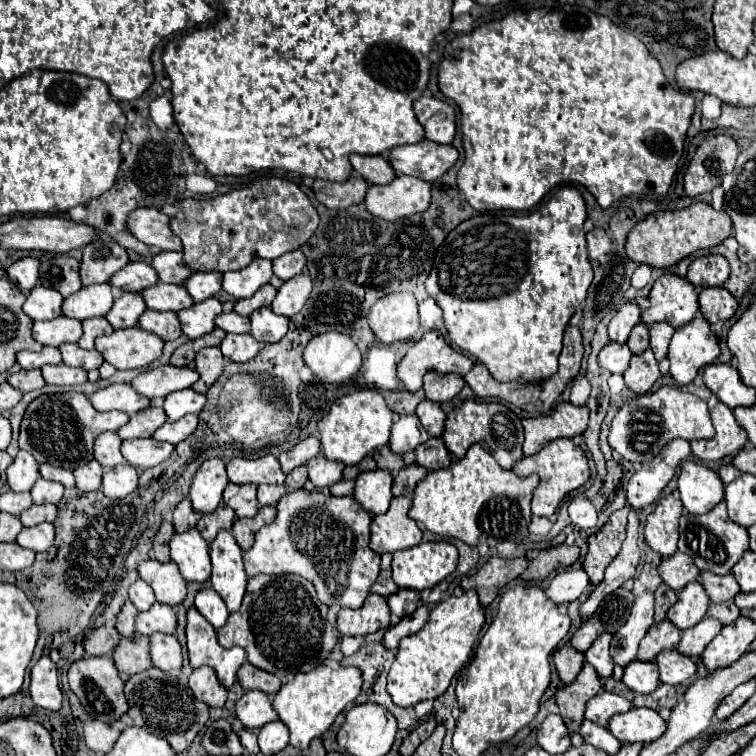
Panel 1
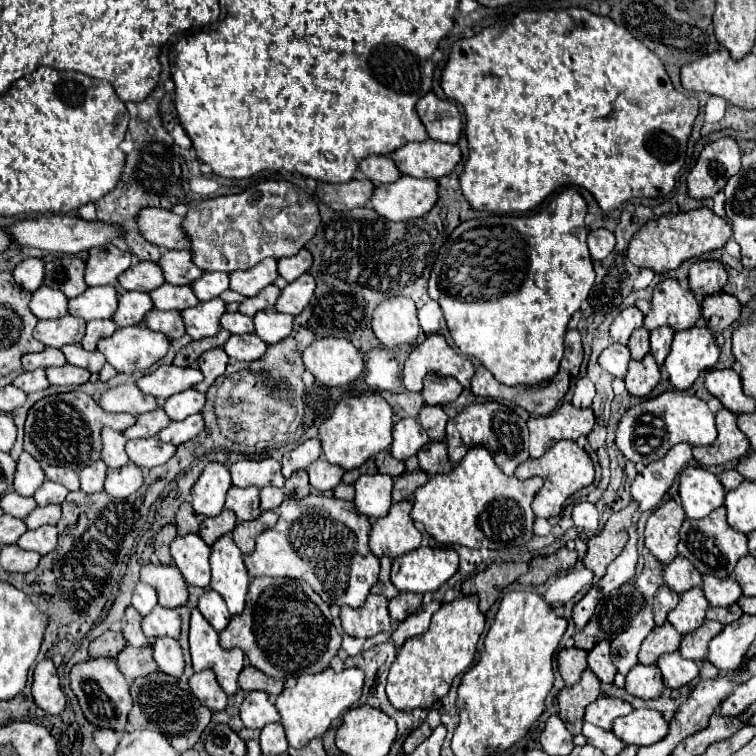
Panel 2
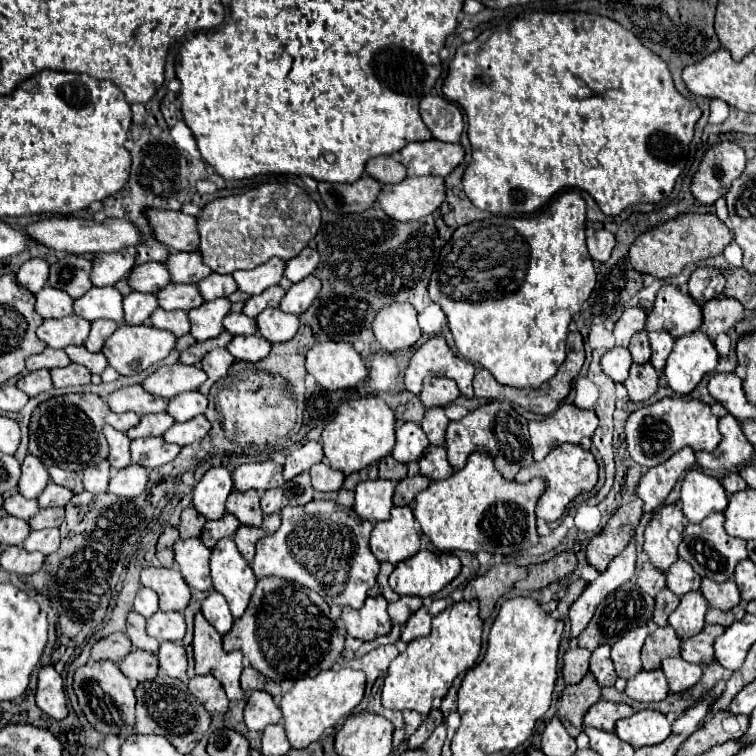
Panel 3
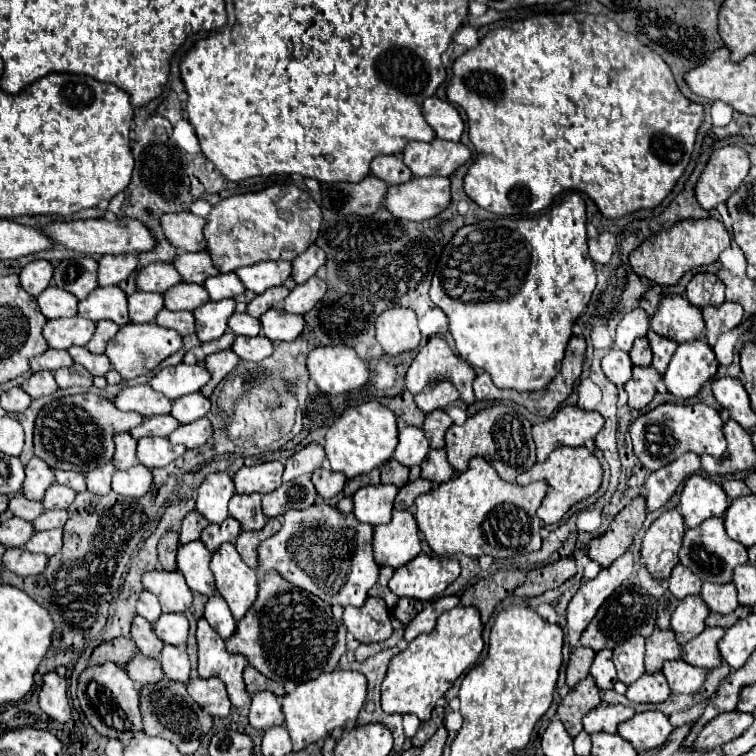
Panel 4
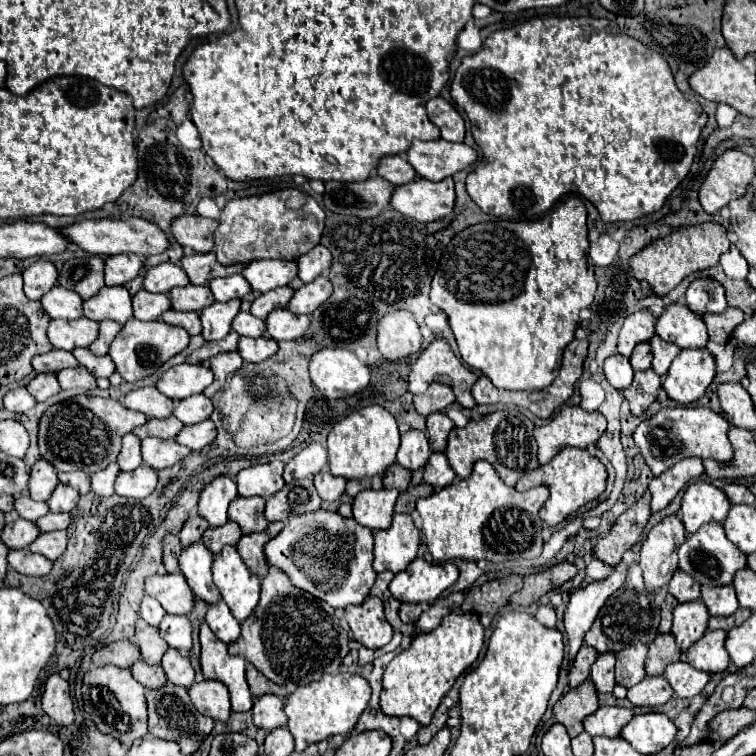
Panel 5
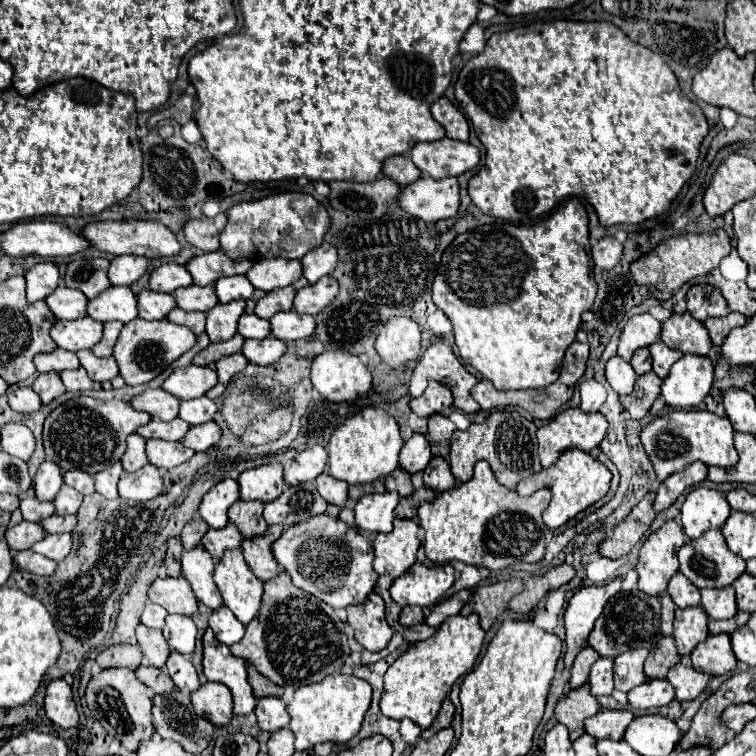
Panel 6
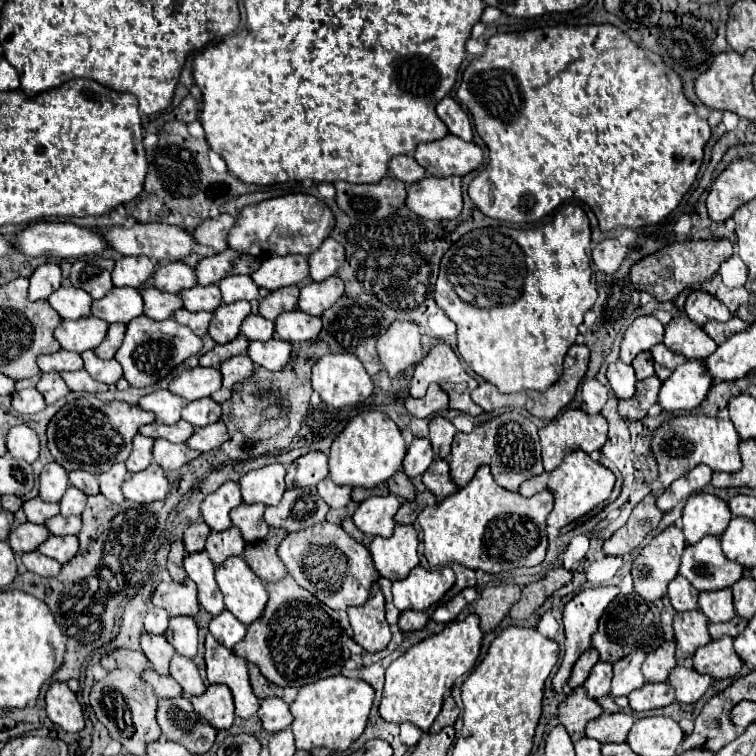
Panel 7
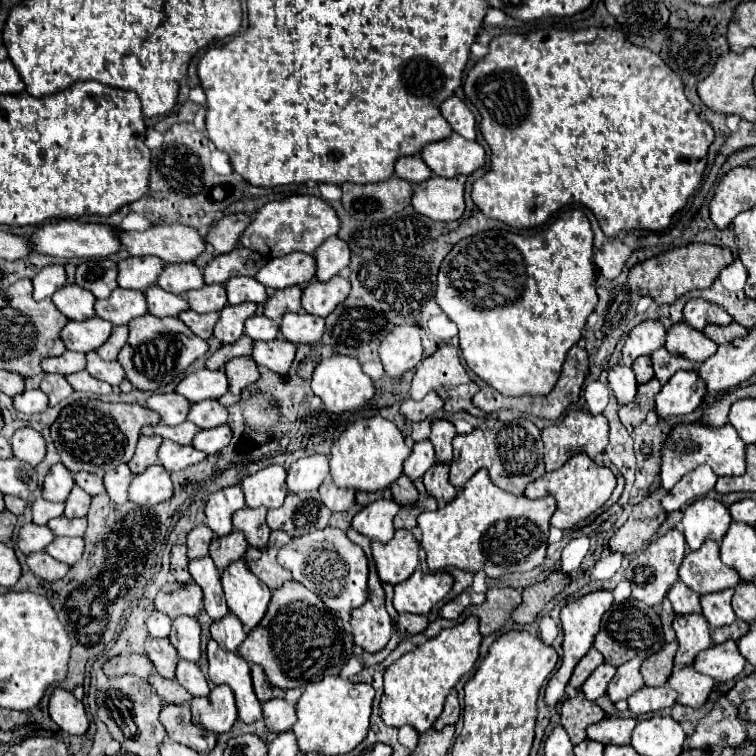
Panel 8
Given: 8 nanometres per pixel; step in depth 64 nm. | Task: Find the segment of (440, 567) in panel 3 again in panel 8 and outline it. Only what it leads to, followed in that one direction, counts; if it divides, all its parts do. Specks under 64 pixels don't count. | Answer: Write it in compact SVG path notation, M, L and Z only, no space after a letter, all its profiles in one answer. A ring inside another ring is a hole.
M416 570L408 580L394 586L394 608L398 614L430 614L452 590L452 576L448 572L424 574Z

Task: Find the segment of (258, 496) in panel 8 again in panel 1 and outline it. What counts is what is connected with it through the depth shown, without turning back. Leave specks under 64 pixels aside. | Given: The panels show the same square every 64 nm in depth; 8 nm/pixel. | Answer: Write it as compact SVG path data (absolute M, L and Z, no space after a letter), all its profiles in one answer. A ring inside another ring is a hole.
M268 454L256 460L246 460L246 458L234 458L226 466L228 478L234 484L284 484L284 474L280 470L278 460Z

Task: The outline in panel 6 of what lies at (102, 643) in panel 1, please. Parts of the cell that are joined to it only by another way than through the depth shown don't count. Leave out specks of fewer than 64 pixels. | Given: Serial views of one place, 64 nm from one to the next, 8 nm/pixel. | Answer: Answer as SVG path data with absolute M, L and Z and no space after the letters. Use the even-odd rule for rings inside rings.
M118 644L118 646L110 646L104 652L98 654L96 662L102 668L132 668L136 670L142 664L142 652L138 646L128 646L128 644Z

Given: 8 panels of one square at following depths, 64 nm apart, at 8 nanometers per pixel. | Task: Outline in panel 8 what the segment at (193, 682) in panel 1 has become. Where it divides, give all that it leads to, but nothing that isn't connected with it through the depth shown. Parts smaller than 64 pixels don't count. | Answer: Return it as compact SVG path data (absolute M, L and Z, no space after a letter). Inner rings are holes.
M214 686L212 692L204 698L192 700L192 716L196 724L208 728L210 732L224 734L230 732L238 720L238 708L228 686Z

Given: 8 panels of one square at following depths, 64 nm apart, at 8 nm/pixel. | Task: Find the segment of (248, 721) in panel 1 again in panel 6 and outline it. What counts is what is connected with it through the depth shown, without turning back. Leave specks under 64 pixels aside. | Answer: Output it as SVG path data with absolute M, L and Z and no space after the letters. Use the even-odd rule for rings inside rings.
M274 696L260 698L258 704L256 704L254 714L258 718L260 730L266 730L266 732L274 732L274 730L286 728L288 720L290 720L284 700L282 698L274 698Z

